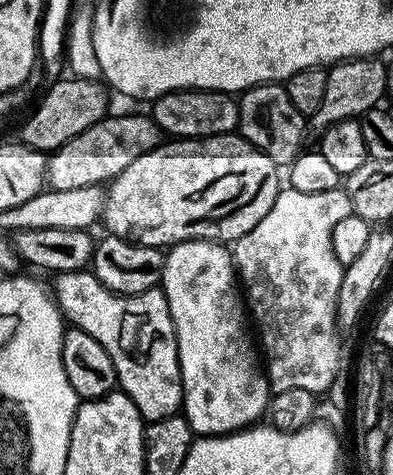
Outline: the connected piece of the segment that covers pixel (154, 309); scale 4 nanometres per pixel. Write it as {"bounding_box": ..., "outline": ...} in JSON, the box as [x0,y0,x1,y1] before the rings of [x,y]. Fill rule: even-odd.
{"bounding_box":[54,269,184,422],"outline":[[[84,269],[57,273],[54,281],[54,300],[65,322],[86,331],[86,335],[106,347],[106,355],[114,362],[117,386],[134,399],[145,422],[177,416],[182,409],[184,384],[180,378],[176,332],[163,288],[125,297],[123,293],[111,293],[91,271]]]}

